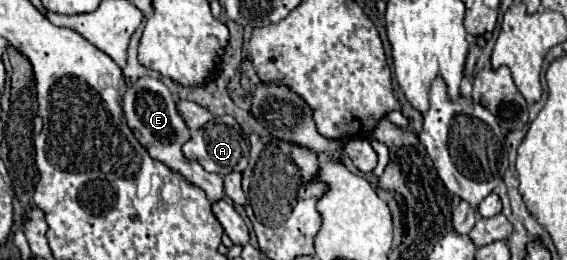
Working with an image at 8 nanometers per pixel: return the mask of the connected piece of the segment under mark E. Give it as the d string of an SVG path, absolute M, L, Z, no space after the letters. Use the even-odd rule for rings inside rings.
M141 76L137 82L127 82L125 94L121 98L121 108L123 108L127 126L131 128L133 136L141 142L141 146L149 152L149 156L153 160L163 162L173 172L179 172L187 182L199 186L207 194L209 202L217 202L225 196L223 194L223 178L219 174L209 174L201 164L197 164L193 160L185 160L181 146L191 138L191 132L189 132L189 126L185 124L183 116L179 114L179 108L177 108L177 102L175 102L171 90L159 78Z

